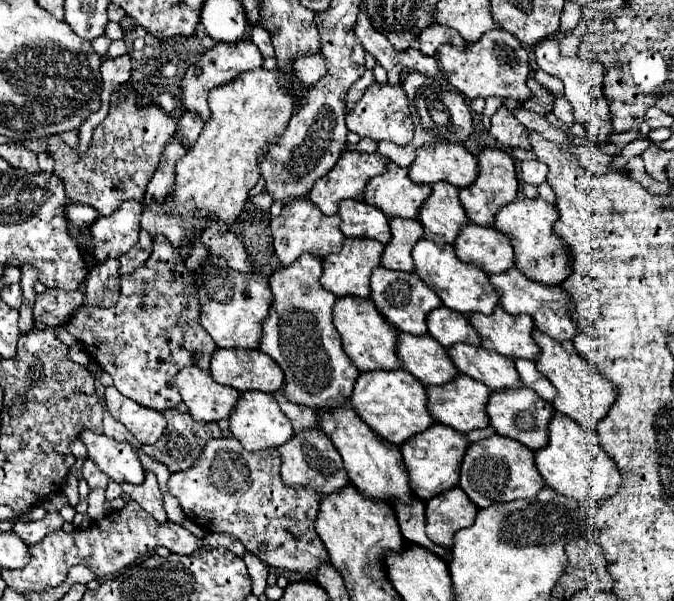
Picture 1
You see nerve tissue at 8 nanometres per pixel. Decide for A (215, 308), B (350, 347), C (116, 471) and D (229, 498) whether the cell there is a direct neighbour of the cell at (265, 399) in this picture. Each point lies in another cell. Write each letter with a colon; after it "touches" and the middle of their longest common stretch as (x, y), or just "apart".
A: apart
B: apart
C: apart
D: touches (248, 449)

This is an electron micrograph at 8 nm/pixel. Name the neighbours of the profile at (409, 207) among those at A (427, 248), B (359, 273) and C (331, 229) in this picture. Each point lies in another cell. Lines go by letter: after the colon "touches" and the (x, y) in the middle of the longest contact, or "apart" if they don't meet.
A: apart
B: apart
C: apart

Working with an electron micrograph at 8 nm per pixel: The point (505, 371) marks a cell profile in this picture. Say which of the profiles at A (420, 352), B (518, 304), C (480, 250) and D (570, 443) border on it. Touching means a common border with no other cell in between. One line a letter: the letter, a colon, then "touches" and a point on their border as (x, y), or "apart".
A: touches (452, 361)
B: apart
C: apart
D: apart

